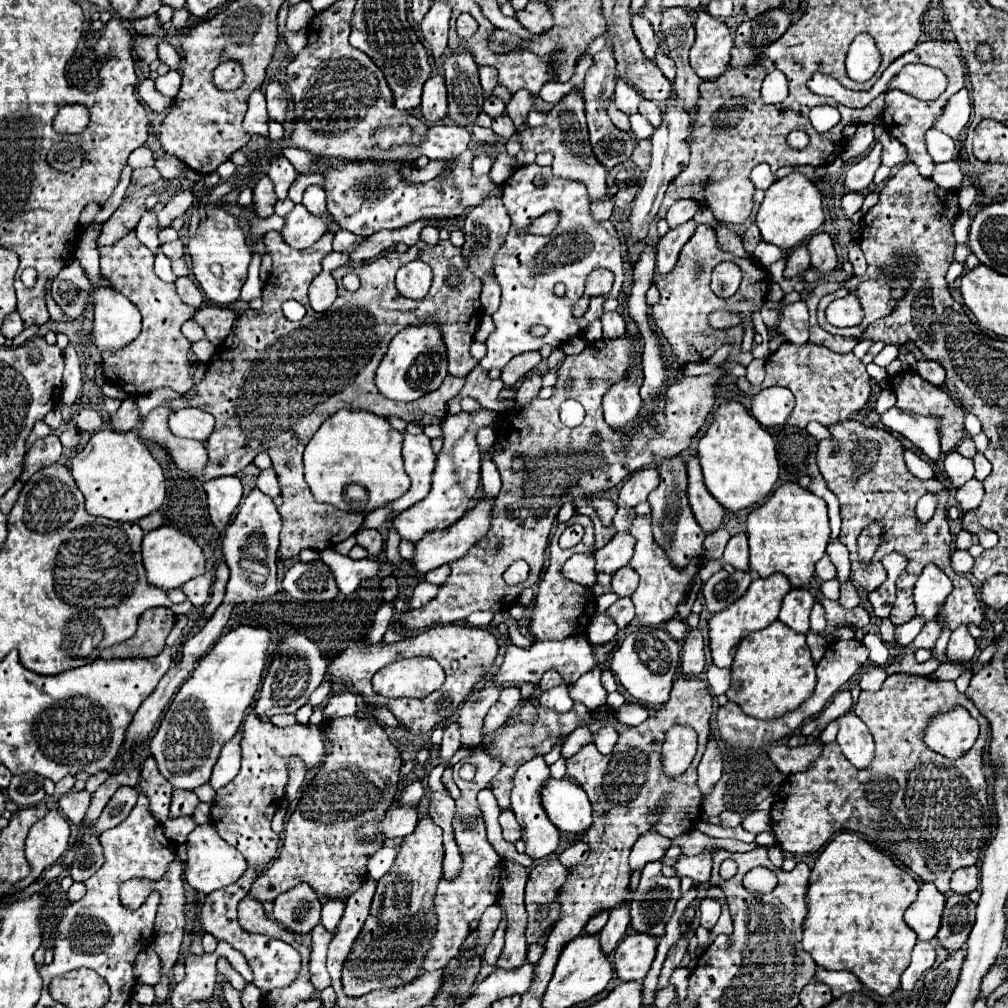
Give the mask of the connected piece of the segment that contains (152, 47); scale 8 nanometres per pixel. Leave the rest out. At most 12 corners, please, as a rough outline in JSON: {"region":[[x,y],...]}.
{"region":[[137,35],[135,51],[145,63],[157,61],[157,37]]}

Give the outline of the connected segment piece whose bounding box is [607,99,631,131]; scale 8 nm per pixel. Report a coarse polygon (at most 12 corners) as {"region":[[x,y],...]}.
{"region":[[609,101],[607,113],[611,121],[623,129],[629,129],[629,117],[615,109],[615,101]]}

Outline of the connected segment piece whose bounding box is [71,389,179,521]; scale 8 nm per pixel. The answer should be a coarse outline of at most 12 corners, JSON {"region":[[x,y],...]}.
{"region":[[138,396],[141,421],[97,431],[71,473],[89,515],[139,521],[167,495],[139,439],[143,417],[179,397]]}

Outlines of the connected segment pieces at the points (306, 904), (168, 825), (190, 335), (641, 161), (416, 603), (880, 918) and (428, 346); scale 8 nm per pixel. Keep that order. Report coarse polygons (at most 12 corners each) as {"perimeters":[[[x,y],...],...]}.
{"perimeters":[[[309,885],[275,899],[275,919],[295,933],[321,921],[321,901]],[[193,817],[167,819],[165,837],[171,843],[185,843],[195,829]],[[193,319],[185,321],[181,331],[191,343],[205,337]],[[650,139],[638,142],[633,151],[633,161],[643,169],[649,169],[651,157]],[[421,581],[409,607],[419,609],[439,593],[439,585]],[[855,833],[811,869],[803,949],[891,995],[919,883]],[[433,325],[391,339],[375,385],[391,401],[415,401],[447,377]]]}

